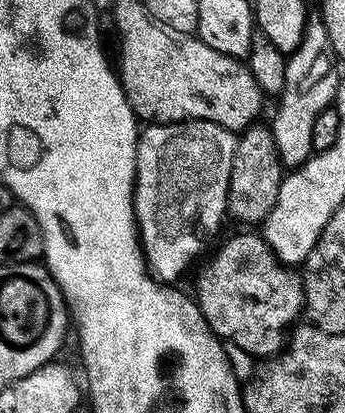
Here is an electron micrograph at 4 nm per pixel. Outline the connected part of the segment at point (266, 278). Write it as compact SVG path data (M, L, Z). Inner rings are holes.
M255 231L239 232L243 233L229 238L208 259L207 266L195 281L193 300L199 306L205 323L220 341L237 344L254 359L266 359L284 348L289 330L303 312L303 278L294 268L279 262L264 236Z

